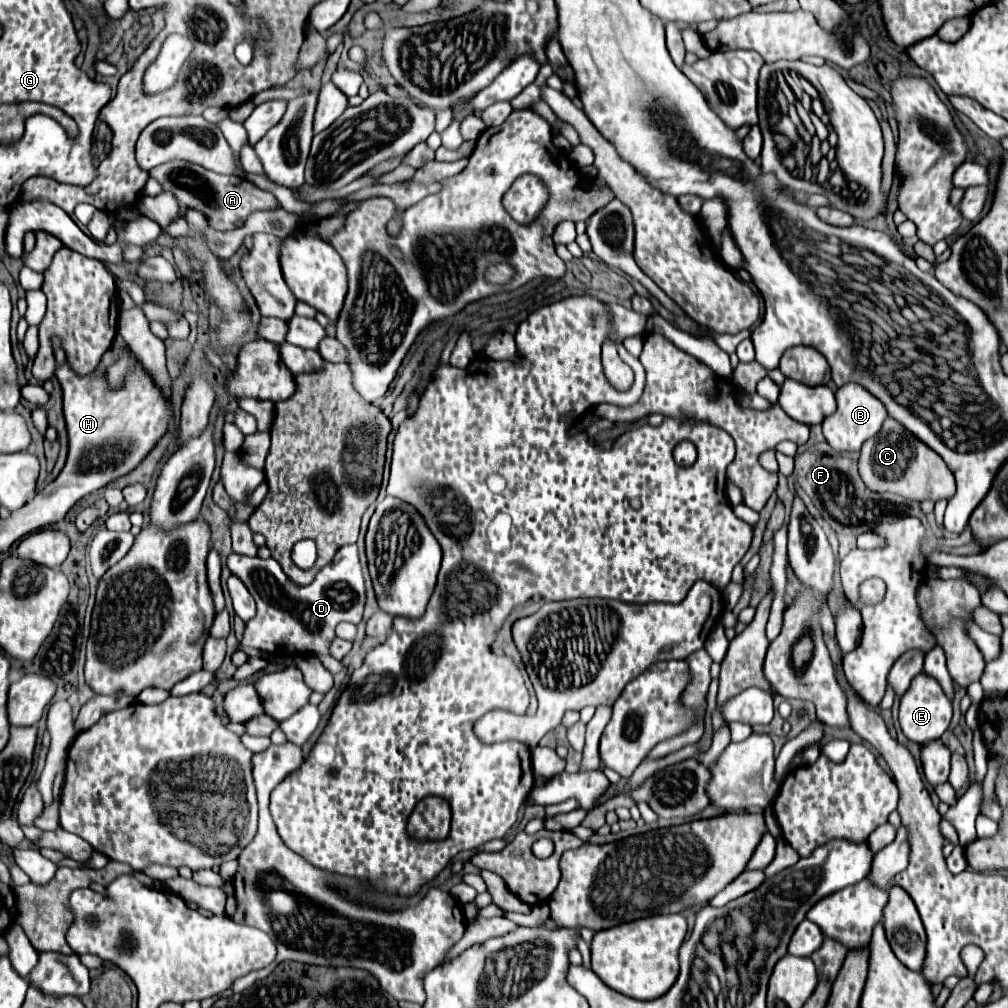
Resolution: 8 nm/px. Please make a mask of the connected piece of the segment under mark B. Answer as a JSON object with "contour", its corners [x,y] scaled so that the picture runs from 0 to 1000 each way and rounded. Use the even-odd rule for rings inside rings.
{"contour":[[[851,380],[835,382],[829,388],[829,400],[831,400],[829,410],[815,418],[815,430],[827,447],[851,447],[857,441],[857,438],[861,438],[873,428],[875,420],[881,414],[879,404]]]}

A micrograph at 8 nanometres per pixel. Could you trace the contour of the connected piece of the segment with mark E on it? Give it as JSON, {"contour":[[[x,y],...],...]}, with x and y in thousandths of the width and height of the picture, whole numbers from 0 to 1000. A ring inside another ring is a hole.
{"contour":[[[911,670],[905,674],[903,684],[893,693],[893,721],[897,729],[907,737],[923,737],[937,729],[937,725],[942,721],[944,715],[944,697],[938,693],[935,682],[929,674],[921,670]]]}

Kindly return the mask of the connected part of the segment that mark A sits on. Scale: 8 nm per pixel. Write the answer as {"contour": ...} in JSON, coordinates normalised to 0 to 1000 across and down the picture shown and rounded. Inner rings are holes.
{"contour":[[[173,158],[173,160],[161,162],[161,164],[153,166],[149,170],[149,174],[153,174],[159,180],[163,189],[171,189],[183,203],[200,207],[208,215],[210,225],[216,229],[228,229],[228,227],[240,225],[242,219],[246,217],[246,213],[252,209],[278,207],[276,197],[270,191],[256,188],[252,182],[238,178],[238,176],[220,176],[220,174],[206,170],[200,164],[194,164],[188,160]],[[204,195],[208,197],[206,203],[204,203]]]}

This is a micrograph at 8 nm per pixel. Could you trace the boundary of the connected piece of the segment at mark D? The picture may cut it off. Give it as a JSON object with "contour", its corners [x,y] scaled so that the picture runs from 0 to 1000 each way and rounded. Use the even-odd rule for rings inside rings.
{"contour":[[[341,541],[329,559],[323,561],[304,582],[292,580],[280,566],[278,559],[272,555],[242,553],[230,549],[226,553],[226,563],[234,572],[242,576],[256,600],[256,610],[244,618],[242,634],[238,636],[240,642],[252,642],[268,650],[327,650],[327,638],[333,632],[333,620],[337,616],[351,620],[359,616],[363,584],[353,541]]]}

